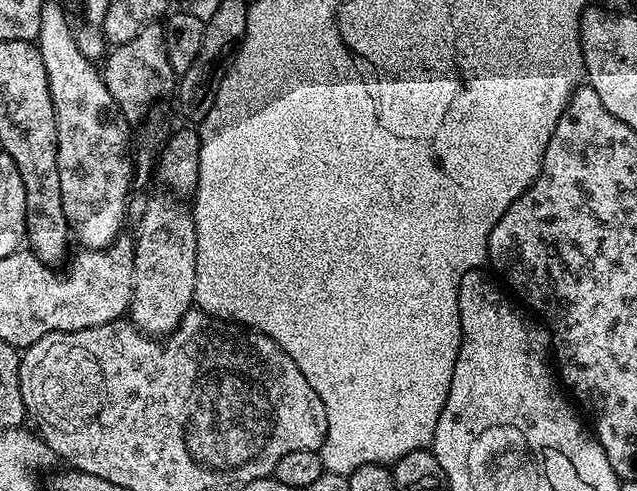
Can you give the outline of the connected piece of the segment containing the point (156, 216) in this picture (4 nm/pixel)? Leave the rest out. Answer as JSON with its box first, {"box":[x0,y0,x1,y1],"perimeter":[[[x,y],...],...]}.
{"box":[128,195,196,338],"perimeter":[[[173,195],[154,196],[146,204],[142,217],[138,220],[138,233],[133,233],[134,265],[132,266],[132,302],[128,319],[135,328],[145,336],[161,338],[168,335],[184,318],[184,314],[195,307],[194,291],[196,290],[196,230],[194,214],[186,208],[181,199]]]}

